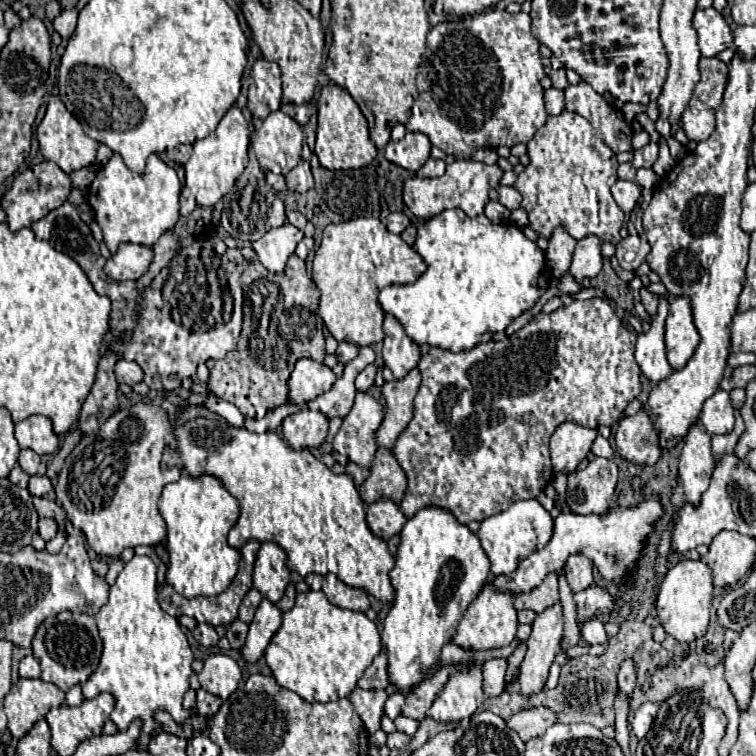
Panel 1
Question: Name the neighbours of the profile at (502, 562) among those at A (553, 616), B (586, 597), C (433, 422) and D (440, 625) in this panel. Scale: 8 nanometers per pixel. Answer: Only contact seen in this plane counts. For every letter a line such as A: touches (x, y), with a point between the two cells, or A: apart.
A: apart
B: apart
C: touches (507, 508)
D: touches (485, 553)

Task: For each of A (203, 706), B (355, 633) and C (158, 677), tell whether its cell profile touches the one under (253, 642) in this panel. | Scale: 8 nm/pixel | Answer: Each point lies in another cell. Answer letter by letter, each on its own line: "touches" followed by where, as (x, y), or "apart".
A: apart
B: touches (273, 634)
C: apart

